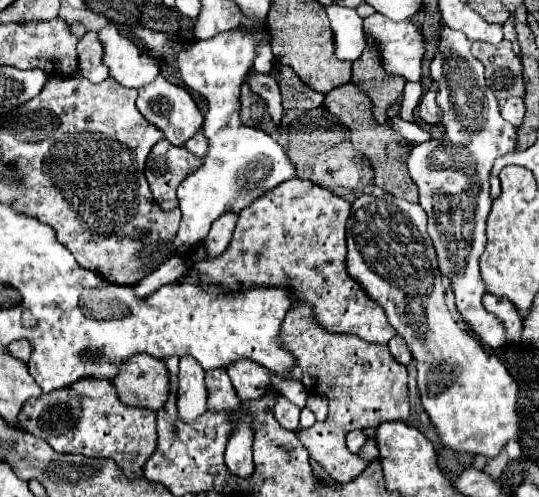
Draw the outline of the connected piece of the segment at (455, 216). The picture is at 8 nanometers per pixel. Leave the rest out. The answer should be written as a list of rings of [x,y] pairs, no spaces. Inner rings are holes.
[[[445,24],[439,26],[431,78],[439,82],[437,102],[443,108],[441,124],[449,132],[449,140],[443,138],[441,144],[465,144],[465,148],[413,146],[405,164],[419,188],[419,204],[429,216],[429,236],[437,250],[439,272],[453,284],[457,310],[487,346],[499,348],[505,344],[505,326],[481,304],[485,282],[479,272],[479,256],[485,250],[485,220],[491,212],[489,170],[497,156],[517,148],[517,128],[501,118],[499,102],[483,78],[483,64],[471,54],[471,42],[463,32],[449,30]],[[425,168],[439,168],[441,172],[431,170],[431,174],[425,174]]]

